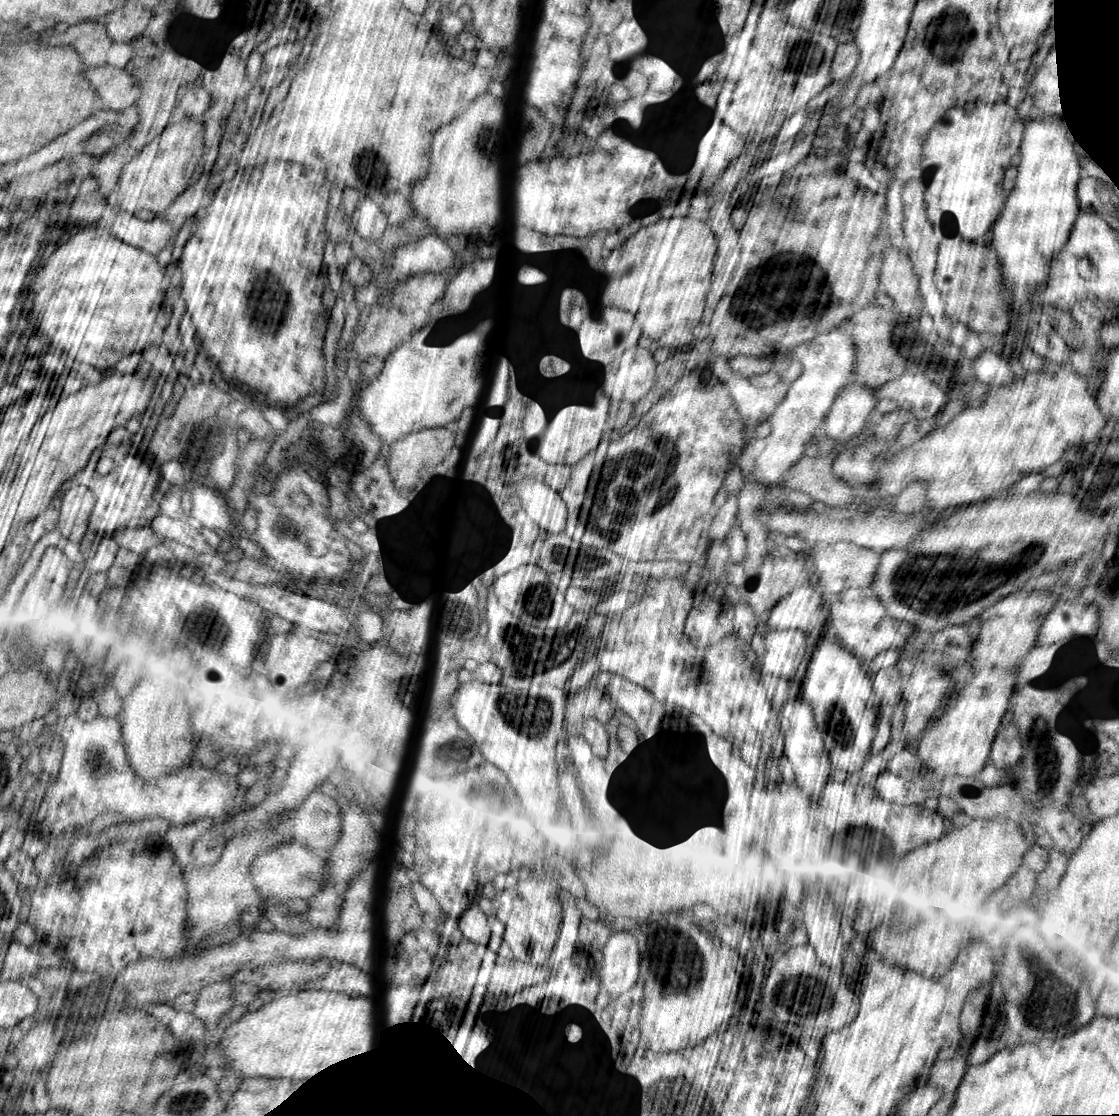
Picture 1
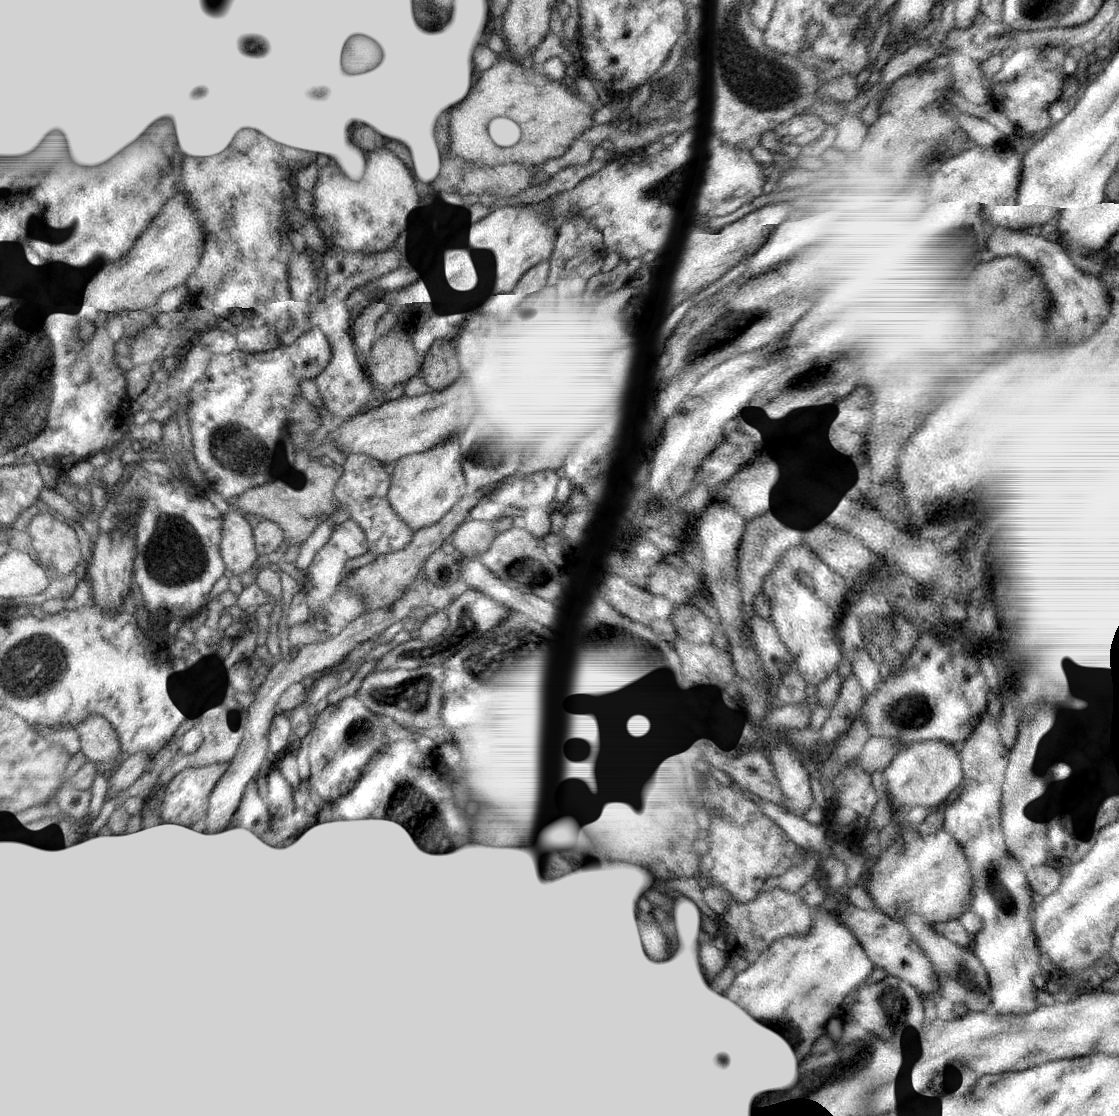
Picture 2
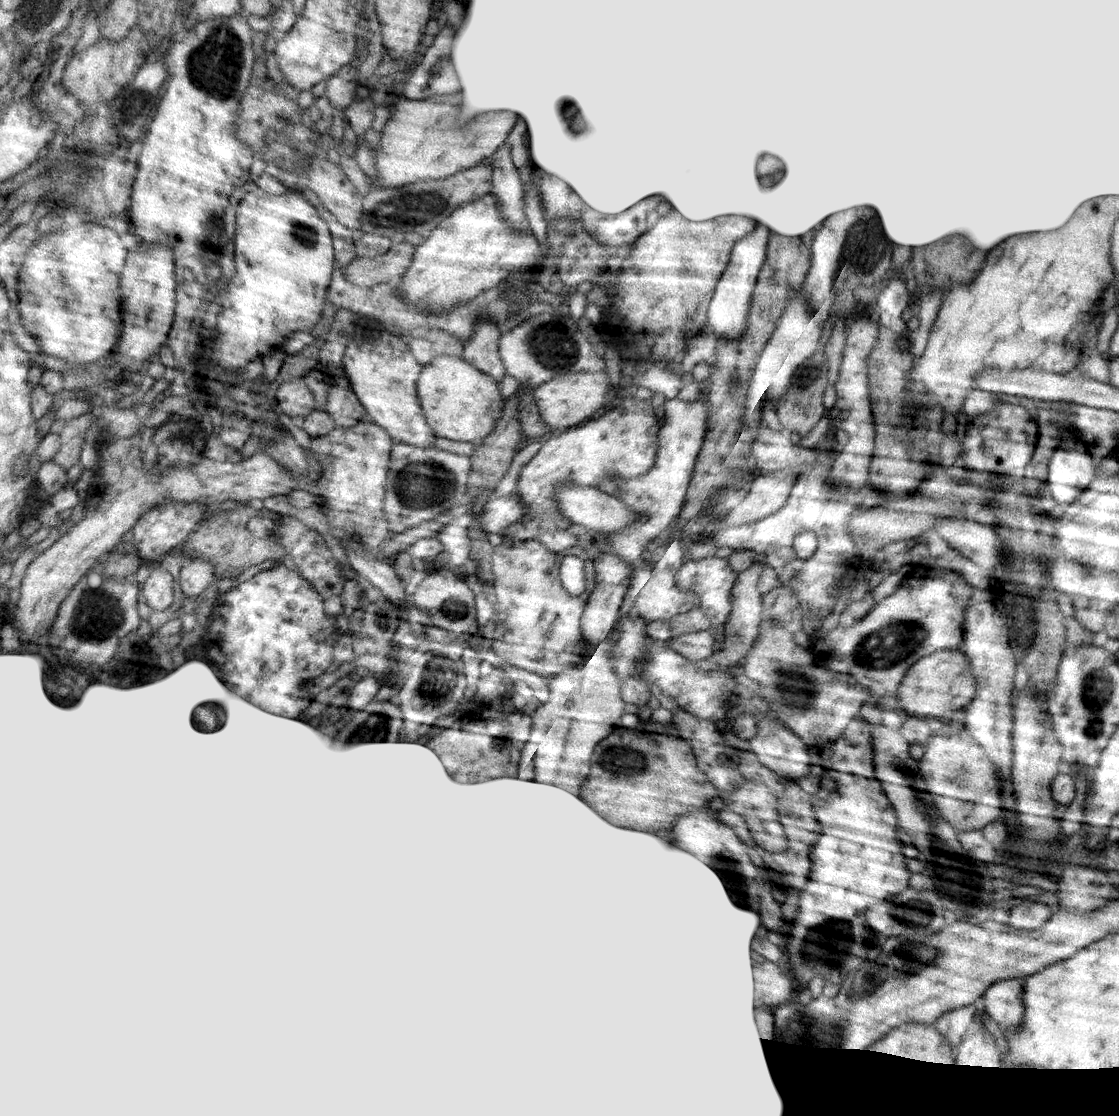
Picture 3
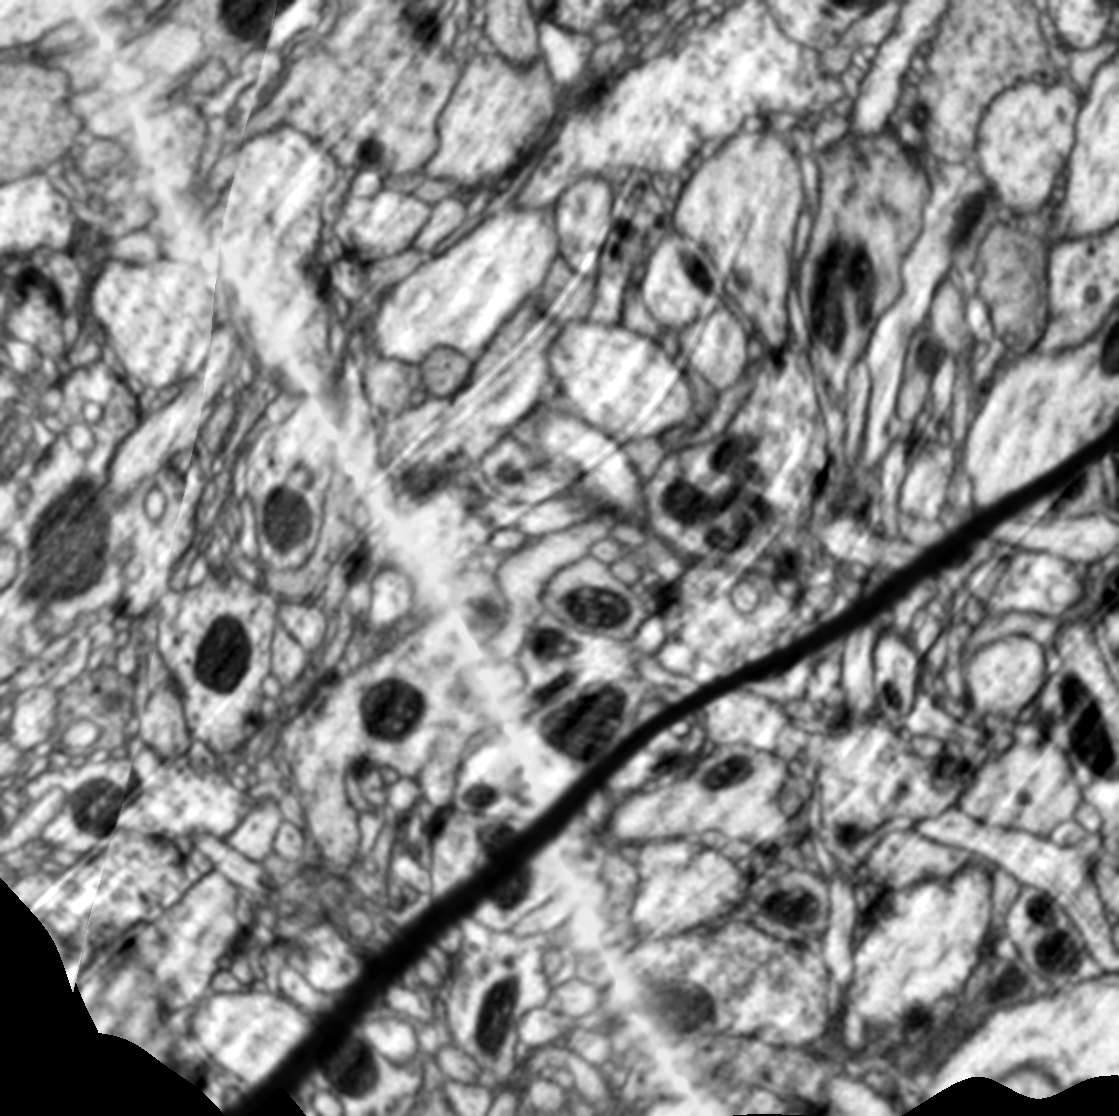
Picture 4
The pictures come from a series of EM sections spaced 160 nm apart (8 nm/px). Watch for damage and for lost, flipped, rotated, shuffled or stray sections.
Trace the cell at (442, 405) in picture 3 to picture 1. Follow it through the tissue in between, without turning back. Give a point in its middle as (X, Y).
(567, 422)

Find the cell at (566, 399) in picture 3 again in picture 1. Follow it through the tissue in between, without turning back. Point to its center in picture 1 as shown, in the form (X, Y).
(630, 376)

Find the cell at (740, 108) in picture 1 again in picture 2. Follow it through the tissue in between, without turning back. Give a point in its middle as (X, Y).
(753, 94)

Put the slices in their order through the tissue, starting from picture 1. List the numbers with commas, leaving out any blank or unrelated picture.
1, 4, 2, 3

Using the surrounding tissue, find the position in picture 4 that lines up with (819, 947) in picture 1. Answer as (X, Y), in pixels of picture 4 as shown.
(835, 871)

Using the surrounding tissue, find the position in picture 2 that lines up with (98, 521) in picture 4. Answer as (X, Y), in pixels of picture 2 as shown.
(27, 374)

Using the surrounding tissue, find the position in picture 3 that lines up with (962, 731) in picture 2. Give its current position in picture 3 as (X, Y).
(968, 643)

